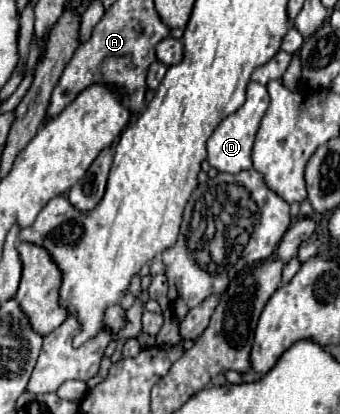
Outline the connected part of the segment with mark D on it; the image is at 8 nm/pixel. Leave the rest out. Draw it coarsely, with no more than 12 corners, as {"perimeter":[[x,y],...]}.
{"perimeter":[[250,83],[246,103],[208,139],[214,169],[252,169],[252,143],[270,95]]}

